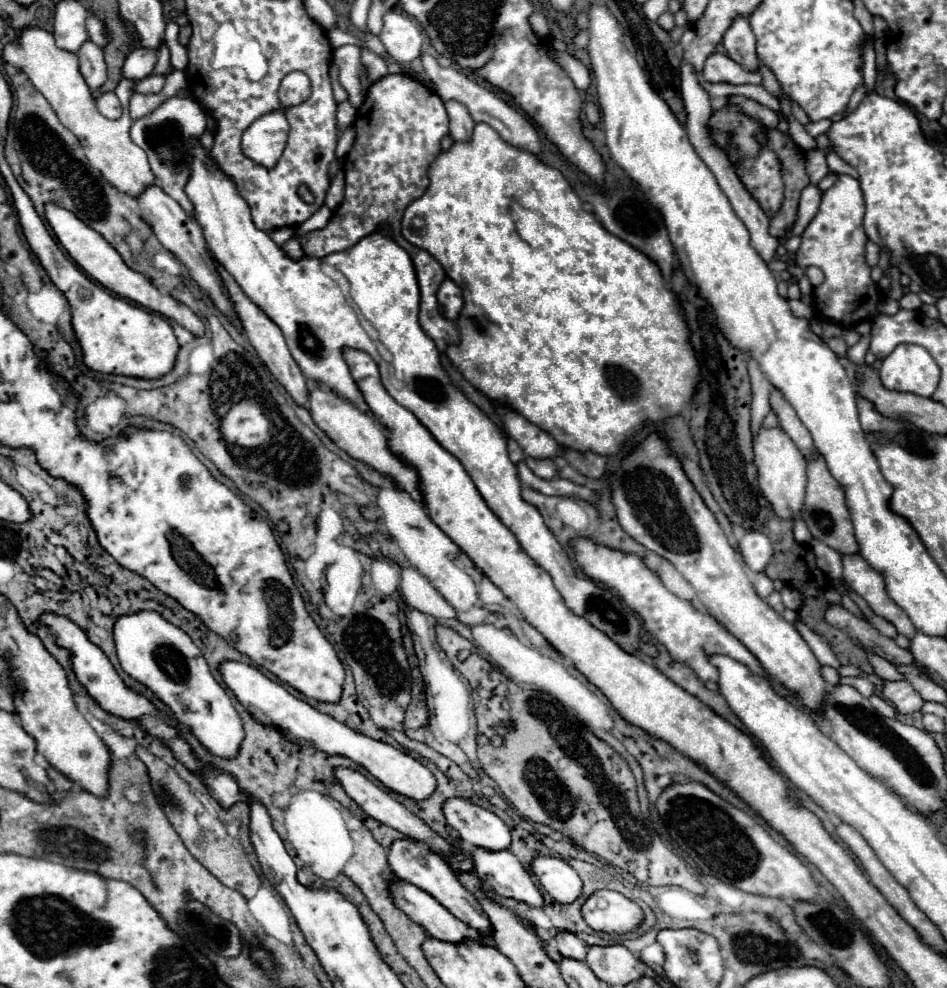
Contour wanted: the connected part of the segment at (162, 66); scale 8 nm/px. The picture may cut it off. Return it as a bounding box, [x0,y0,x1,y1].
[156,44,173,74]

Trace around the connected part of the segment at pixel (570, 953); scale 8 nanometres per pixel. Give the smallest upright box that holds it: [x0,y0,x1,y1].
[556,932,588,962]

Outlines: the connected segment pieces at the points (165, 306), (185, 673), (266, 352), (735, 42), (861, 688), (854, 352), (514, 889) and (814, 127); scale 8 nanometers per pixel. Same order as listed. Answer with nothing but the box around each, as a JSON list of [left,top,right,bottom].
[[46,204,204,336],[114,612,244,760],[216,262,308,404],[722,16,760,72],[840,678,876,698],[847,334,870,365],[472,848,544,908],[804,120,830,138]]

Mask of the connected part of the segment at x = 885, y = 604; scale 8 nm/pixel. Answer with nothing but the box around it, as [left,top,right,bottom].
[842,554,916,638]

